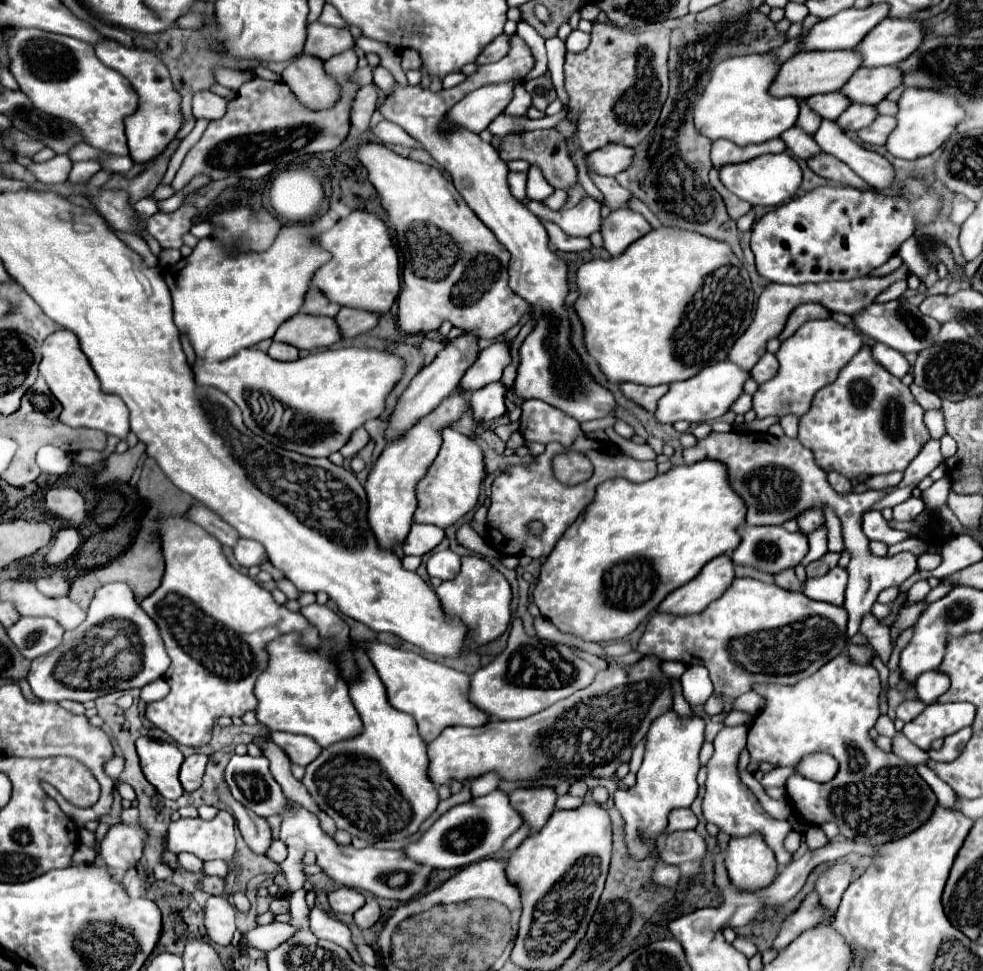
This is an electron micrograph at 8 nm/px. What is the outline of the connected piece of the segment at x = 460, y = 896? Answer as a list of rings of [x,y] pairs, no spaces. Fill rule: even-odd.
[[[488,858],[488,860],[480,860],[476,864],[470,864],[472,868],[462,868],[462,872],[458,872],[456,876],[452,876],[450,880],[446,880],[440,888],[436,888],[434,892],[428,892],[424,896],[418,896],[414,900],[410,900],[408,904],[400,906],[394,916],[388,920],[388,924],[398,924],[398,920],[404,920],[404,916],[412,916],[418,912],[424,912],[436,904],[454,904],[454,902],[466,902],[472,898],[490,898],[496,902],[502,902],[510,908],[514,924],[518,924],[520,914],[522,914],[522,904],[520,904],[520,890],[516,886],[510,884],[508,876],[506,876],[506,860],[500,858]]]

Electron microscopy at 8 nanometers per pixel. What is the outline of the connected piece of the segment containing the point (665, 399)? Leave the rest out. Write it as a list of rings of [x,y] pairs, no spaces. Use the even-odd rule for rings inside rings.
[[[730,360],[712,364],[712,368],[704,368],[704,372],[700,372],[700,376],[694,376],[692,380],[684,380],[680,384],[670,384],[668,394],[660,398],[660,404],[656,408],[656,418],[662,424],[674,424],[678,420],[688,420],[688,422],[696,422],[696,424],[716,420],[730,410],[730,406],[736,402],[736,398],[740,398],[744,382],[748,378],[750,378],[750,372]]]

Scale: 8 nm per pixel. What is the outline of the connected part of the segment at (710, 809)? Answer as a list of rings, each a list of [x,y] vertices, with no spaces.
[[[746,726],[736,728],[722,728],[714,740],[714,756],[708,762],[708,780],[706,780],[706,796],[702,802],[702,812],[708,822],[716,824],[722,832],[726,832],[730,838],[744,838],[750,834],[760,834],[764,842],[774,850],[778,864],[784,868],[792,862],[792,854],[784,848],[784,838],[792,830],[792,826],[786,820],[776,820],[764,812],[758,798],[752,794],[752,790],[742,784],[738,776],[738,758],[740,752],[746,748]]]

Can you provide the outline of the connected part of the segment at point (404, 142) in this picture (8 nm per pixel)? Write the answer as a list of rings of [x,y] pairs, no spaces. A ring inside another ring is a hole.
[[[382,120],[374,130],[372,134],[382,142],[382,144],[400,144],[400,146],[406,146],[406,148],[420,148],[420,142],[416,142],[412,136],[408,136],[400,126],[388,122],[388,120]]]

